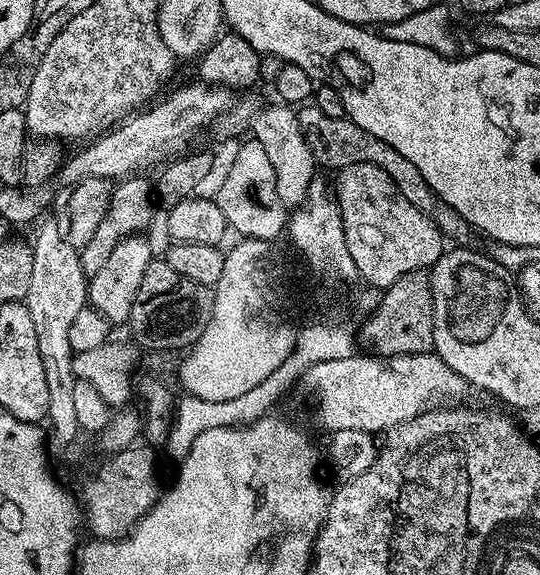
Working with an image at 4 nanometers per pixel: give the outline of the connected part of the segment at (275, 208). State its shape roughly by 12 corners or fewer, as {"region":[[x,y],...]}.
{"region":[[251,137],[214,198],[233,232],[272,241],[290,215]]}

